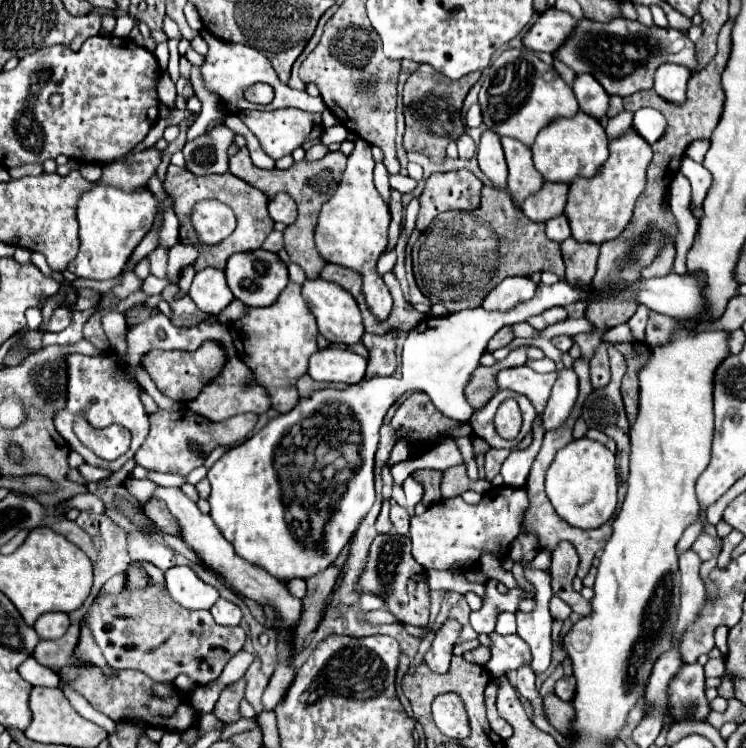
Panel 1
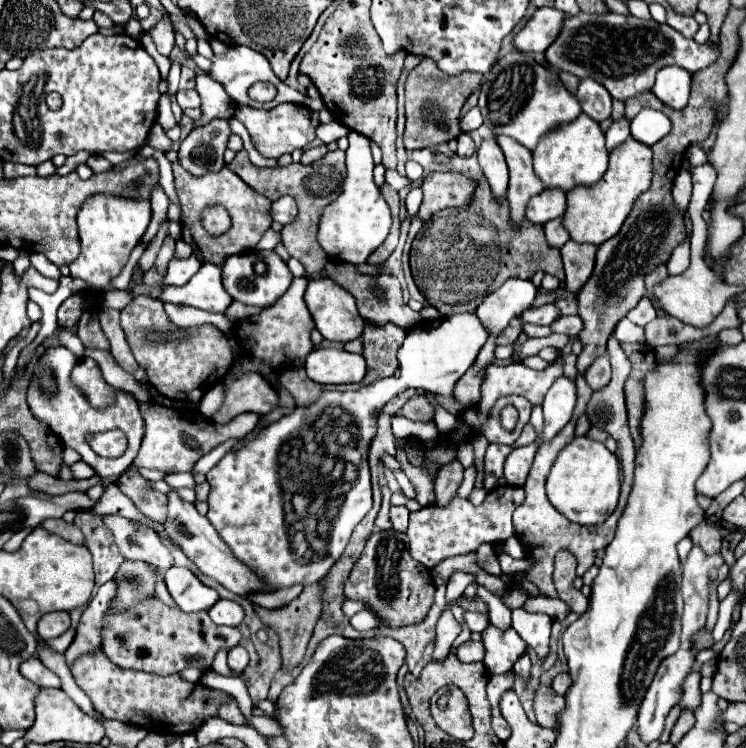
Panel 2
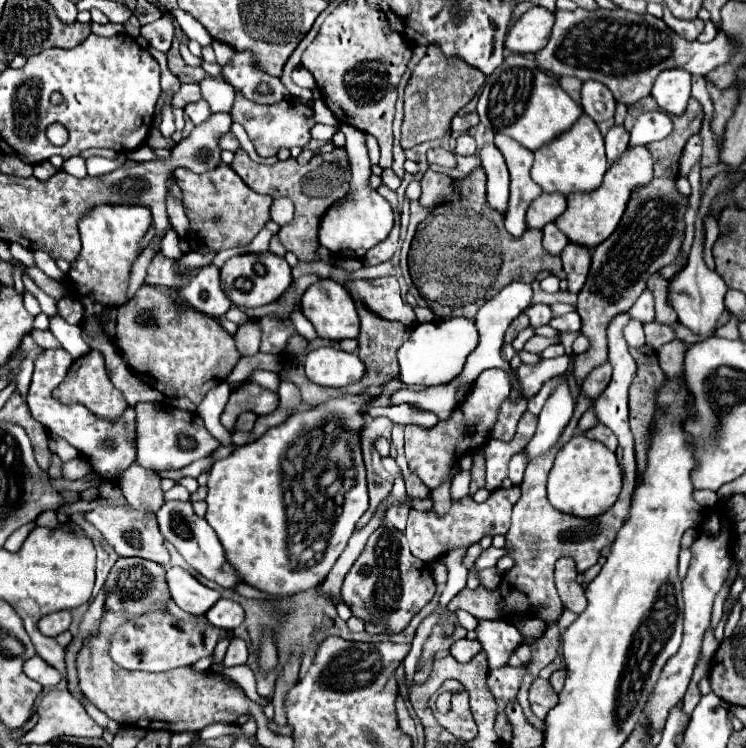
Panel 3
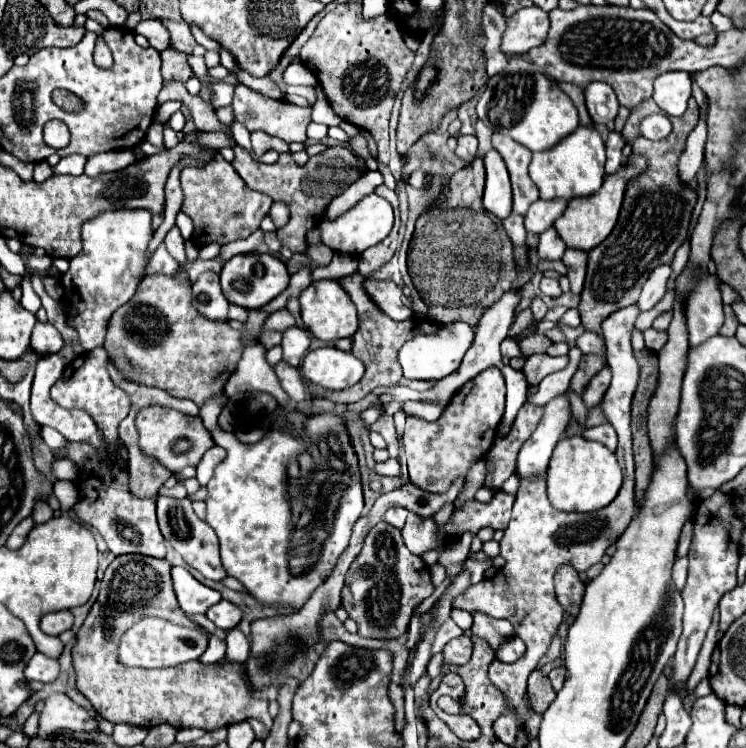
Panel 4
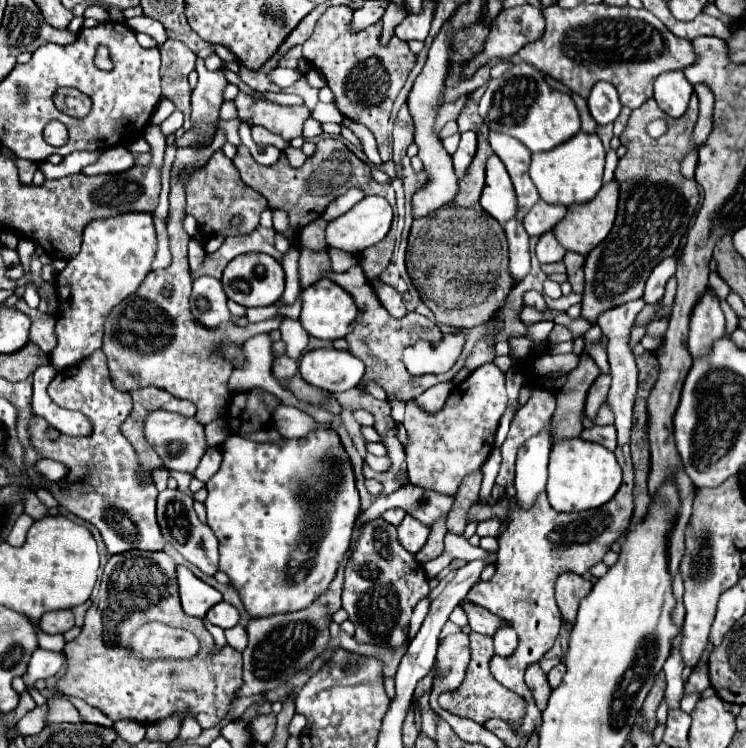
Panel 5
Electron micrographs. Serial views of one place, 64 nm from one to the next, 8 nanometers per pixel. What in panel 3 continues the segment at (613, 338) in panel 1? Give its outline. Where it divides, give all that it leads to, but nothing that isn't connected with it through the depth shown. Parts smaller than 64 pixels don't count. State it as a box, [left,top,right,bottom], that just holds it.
[624,320,644,348]

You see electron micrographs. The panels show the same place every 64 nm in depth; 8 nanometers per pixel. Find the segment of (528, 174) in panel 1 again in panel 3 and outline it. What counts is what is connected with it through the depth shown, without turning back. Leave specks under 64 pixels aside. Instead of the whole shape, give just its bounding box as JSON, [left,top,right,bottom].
[494,134,542,236]

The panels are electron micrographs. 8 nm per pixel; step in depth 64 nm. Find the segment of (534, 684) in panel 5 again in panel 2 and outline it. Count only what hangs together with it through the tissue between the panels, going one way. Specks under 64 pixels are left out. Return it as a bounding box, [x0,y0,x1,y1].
[534,686,564,730]

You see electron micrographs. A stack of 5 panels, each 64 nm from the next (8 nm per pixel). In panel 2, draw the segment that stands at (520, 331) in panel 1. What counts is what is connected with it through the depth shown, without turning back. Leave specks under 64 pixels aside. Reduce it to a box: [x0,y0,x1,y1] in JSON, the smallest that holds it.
[522,322,550,338]

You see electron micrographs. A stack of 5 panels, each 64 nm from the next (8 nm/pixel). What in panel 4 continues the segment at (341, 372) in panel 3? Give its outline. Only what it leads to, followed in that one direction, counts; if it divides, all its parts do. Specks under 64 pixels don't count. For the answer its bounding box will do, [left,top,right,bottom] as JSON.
[302,346,364,390]

